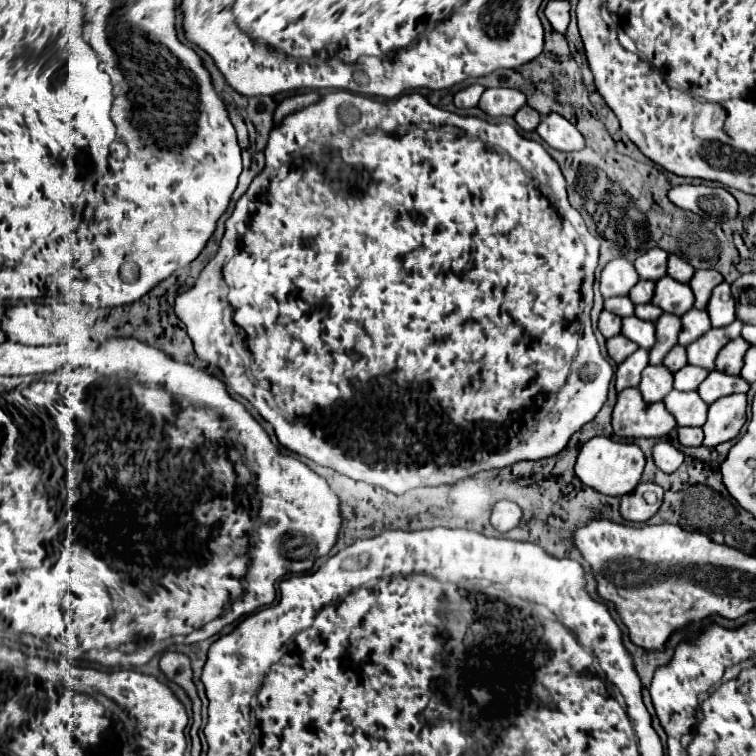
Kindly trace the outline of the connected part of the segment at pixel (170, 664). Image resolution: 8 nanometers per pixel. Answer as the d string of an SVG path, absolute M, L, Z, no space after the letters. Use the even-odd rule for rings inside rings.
M166 651L160 657L160 669L164 671L164 675L178 683L180 687L184 687L192 699L192 709L194 709L194 719L200 719L200 697L196 691L196 685L192 681L192 665L190 659L184 653L178 651Z

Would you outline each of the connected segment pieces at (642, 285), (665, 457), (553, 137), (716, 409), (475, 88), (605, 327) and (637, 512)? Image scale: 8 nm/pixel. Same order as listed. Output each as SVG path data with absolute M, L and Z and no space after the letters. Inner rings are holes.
M640 281L632 291L630 291L630 299L632 303L650 303L652 301L652 295L654 295L654 283L652 281Z
M656 443L654 445L654 463L664 471L664 473L674 473L684 461L684 453L674 447L672 443Z
M550 113L546 115L536 133L552 147L552 149L558 149L558 151L564 151L564 153L570 153L570 151L580 151L586 147L586 139L584 135L576 129L576 125L572 125L566 117L558 115L558 113Z
M726 395L710 405L708 409L708 421L702 425L704 429L704 445L714 447L716 443L724 443L728 439L734 439L742 425L746 423L746 395Z
M470 85L470 87L462 89L462 91L458 91L458 93L454 95L454 105L456 105L458 109L470 109L470 107L476 107L478 101L480 101L482 91L484 91L482 85Z
M602 311L602 313L600 313L600 321L598 321L598 329L600 329L600 333L602 333L606 339L608 339L608 337L614 337L614 335L620 333L620 327L622 327L620 321L622 321L620 317L616 317L616 315L608 313L608 311Z
M640 483L632 493L620 499L620 513L626 521L648 521L662 505L662 487L656 483Z

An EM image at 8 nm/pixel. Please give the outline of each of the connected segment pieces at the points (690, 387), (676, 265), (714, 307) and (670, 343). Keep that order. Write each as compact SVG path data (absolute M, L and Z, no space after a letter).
M684 365L680 371L674 373L674 389L676 391L696 391L698 385L706 379L708 371L692 365Z
M670 255L668 257L668 275L680 283L690 283L692 275L694 275L694 269L692 265L688 265L684 259L676 257L676 255Z
M720 283L708 303L708 315L712 321L712 327L724 327L730 325L736 319L736 303L734 297L730 293L730 285L728 283Z
M664 313L656 321L656 345L650 349L650 363L660 365L662 357L678 343L678 333L680 333L682 321L678 315Z

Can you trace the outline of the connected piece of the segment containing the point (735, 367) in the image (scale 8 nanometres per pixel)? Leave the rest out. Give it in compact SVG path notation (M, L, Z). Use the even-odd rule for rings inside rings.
M742 337L730 341L720 353L718 353L718 359L716 359L716 369L718 371L724 371L728 375L738 375L740 369L744 367L744 355L746 351L750 349L748 341L744 341Z

